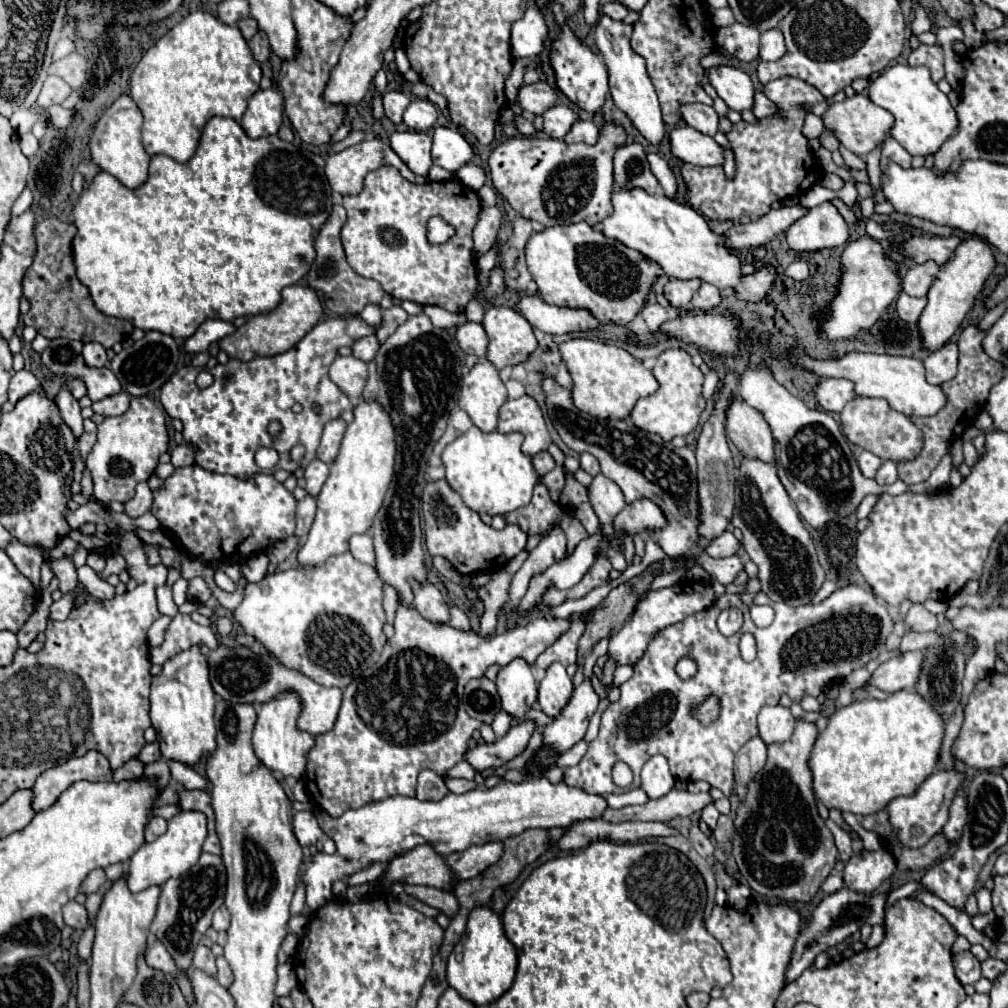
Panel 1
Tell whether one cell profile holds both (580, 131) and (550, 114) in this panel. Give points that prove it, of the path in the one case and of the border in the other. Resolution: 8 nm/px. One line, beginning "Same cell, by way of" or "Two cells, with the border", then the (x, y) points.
Two cells, with the border (563, 139), (563, 137), (568, 133), (568, 130), (572, 127), (572, 124), (574, 124), (574, 122), (576, 122), (576, 120), (579, 119)

